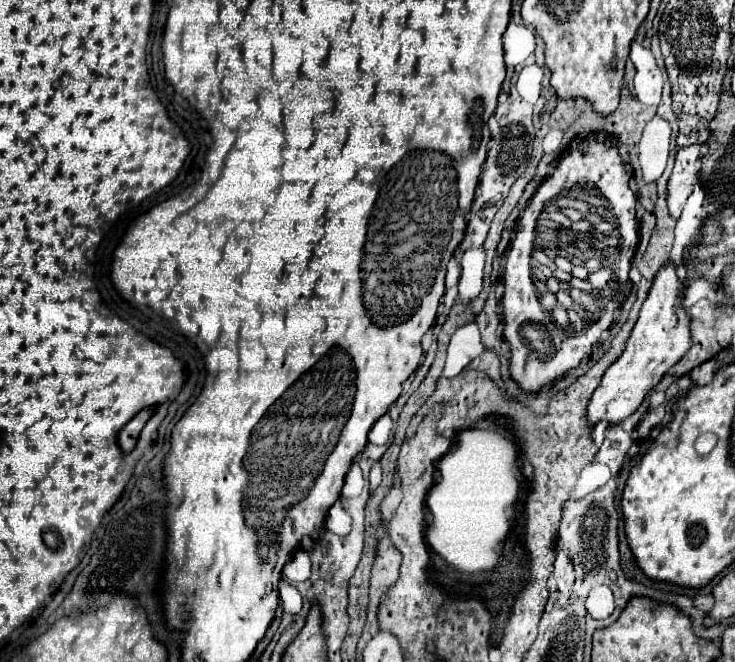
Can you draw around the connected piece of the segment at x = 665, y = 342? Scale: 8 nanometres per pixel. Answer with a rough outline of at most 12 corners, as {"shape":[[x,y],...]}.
{"shape":[[676,264],[654,278],[588,426],[634,414],[690,348]]}

